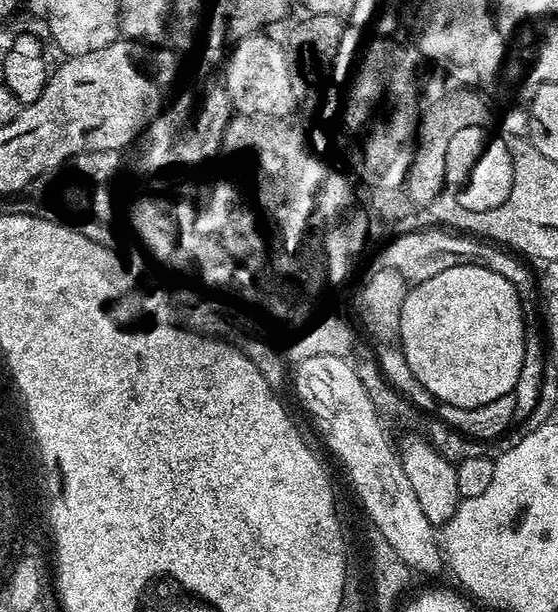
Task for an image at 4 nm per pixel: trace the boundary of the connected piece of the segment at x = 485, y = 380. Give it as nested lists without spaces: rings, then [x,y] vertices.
[[[455,267],[440,272],[432,279],[418,283],[414,288],[408,289],[407,296],[401,303],[400,326],[397,331],[397,342],[408,361],[411,369],[411,377],[418,385],[428,390],[429,394],[435,397],[436,403],[445,405],[455,405],[457,408],[477,408],[478,405],[487,404],[491,400],[514,391],[518,382],[523,362],[523,334],[524,334],[524,307],[521,305],[521,295],[515,291],[516,283],[507,279],[505,276],[498,275],[489,268],[481,267]]]

